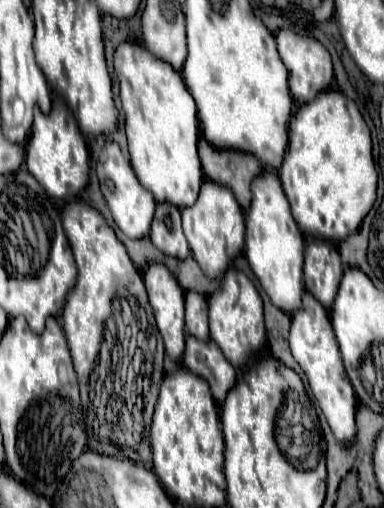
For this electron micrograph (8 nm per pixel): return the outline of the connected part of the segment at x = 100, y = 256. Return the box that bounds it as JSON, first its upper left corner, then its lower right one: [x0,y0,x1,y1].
[61,199,147,397]

